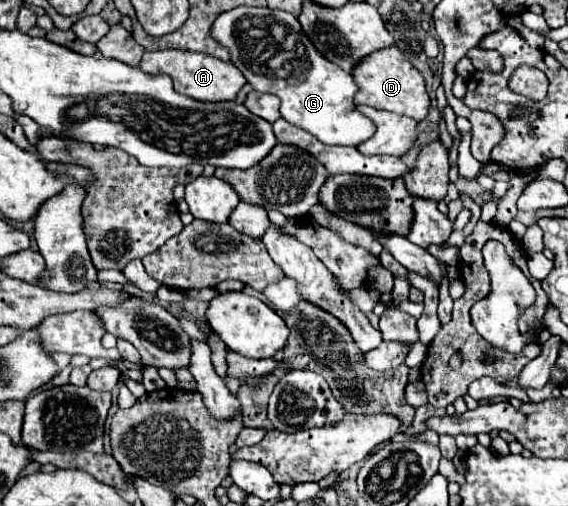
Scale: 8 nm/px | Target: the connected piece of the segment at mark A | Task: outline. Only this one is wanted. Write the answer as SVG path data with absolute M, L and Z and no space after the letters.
M164 49L164 51L146 51L140 65L144 73L150 75L170 75L174 81L174 89L186 97L198 99L198 101L234 101L242 85L246 83L244 75L238 71L234 63L224 63L216 57L210 57L206 53L192 53L192 51L182 51L182 49Z

